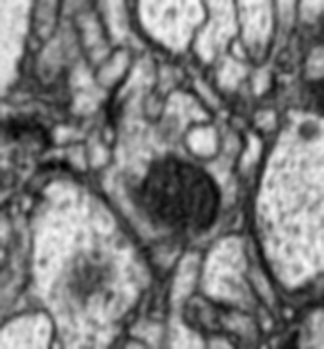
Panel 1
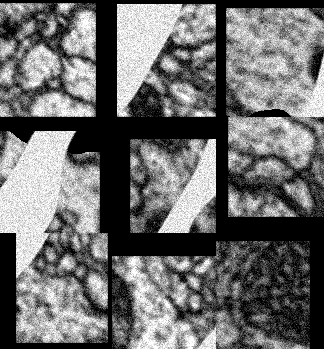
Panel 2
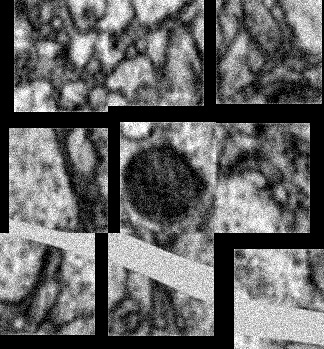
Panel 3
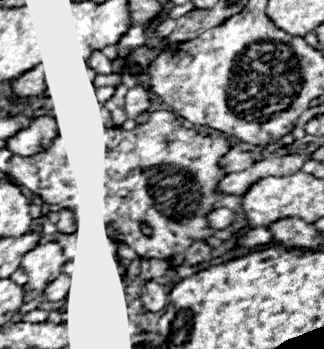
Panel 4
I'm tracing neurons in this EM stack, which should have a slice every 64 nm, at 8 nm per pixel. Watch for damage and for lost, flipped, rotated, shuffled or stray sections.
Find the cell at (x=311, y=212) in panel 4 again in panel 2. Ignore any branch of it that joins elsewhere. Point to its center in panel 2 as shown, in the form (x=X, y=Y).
(x=260, y=132)

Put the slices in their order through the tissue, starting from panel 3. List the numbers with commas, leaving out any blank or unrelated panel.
3, 1, 4, 2

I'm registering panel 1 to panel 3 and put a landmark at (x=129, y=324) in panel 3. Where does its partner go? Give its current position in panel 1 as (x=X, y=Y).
(x=195, y=316)

